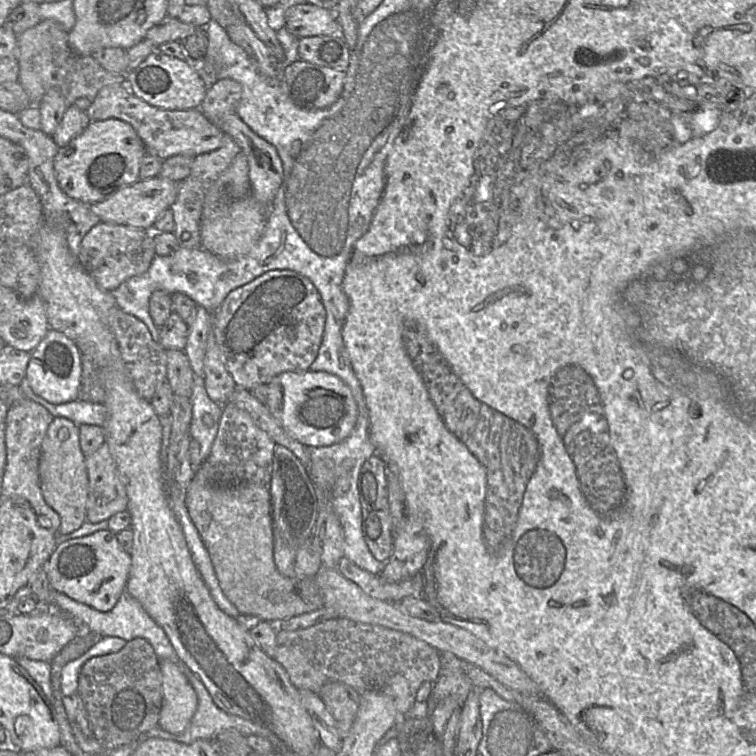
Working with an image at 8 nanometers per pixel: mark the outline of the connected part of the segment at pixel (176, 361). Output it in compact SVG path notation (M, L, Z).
M166 350L167 382L174 395L190 398L194 373L189 360L182 350Z

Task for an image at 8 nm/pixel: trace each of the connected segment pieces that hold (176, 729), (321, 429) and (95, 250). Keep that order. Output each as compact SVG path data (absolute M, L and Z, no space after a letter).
M160 660L160 669L163 697L158 725L167 732L180 734L196 712L197 695L177 663Z
M284 372L268 384L265 406L284 430L295 440L309 447L325 447L339 443L352 432L358 408L349 387L327 372Z
M99 222L81 240L78 259L100 288L112 291L127 279L145 273L155 255L151 230L117 223Z

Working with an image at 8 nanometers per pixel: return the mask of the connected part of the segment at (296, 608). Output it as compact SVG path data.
M204 460L186 489L186 507L209 553L219 585L240 614L256 616L261 621L275 623L323 607L322 591L314 577L283 576L273 559L273 524L271 497L268 487L256 484L222 482L221 474Z

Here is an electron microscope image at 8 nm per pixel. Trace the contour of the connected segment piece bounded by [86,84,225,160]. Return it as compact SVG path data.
M125 84L103 87L92 99L86 111L91 121L116 118L130 124L143 141L147 154L167 159L176 155L198 155L211 152L222 145L225 133L212 124L200 107L187 110L166 110L134 95Z

